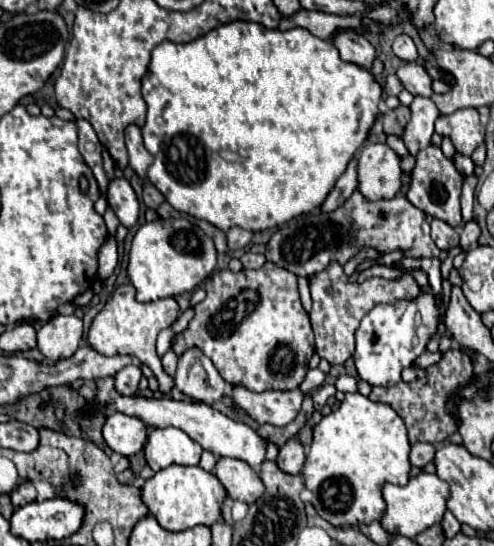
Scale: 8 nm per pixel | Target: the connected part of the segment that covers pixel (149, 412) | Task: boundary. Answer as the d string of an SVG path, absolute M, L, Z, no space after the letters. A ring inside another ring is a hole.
M114 378L96 380L96 390L98 390L96 404L90 404L90 408L102 410L108 404L110 410L118 410L118 412L124 412L128 416L136 416L144 424L154 426L154 428L176 426L176 428L184 430L192 440L196 440L204 450L210 450L218 458L220 456L226 456L226 458L244 460L254 470L258 470L260 464L264 462L268 440L262 438L248 424L238 422L238 420L232 420L226 414L222 414L222 412L218 412L212 406L206 406L202 402L178 402L178 400L172 400L172 398L166 398L166 396L162 396L162 398L140 398L140 396L120 398L120 394L116 394L116 390L112 390L112 382L114 382Z

